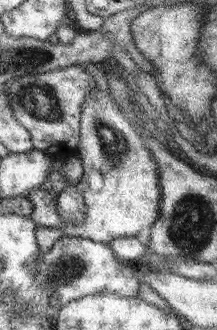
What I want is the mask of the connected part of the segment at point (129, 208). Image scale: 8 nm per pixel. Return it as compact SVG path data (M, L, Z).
M94 87L84 99L80 135L76 153L80 154L84 169L80 185L87 207L86 216L78 224L66 222L64 228L37 225L35 238L42 252L50 250L60 238L68 236L105 244L119 237L139 237L144 227L150 227L160 217L162 191L156 160L126 115L98 87Z

